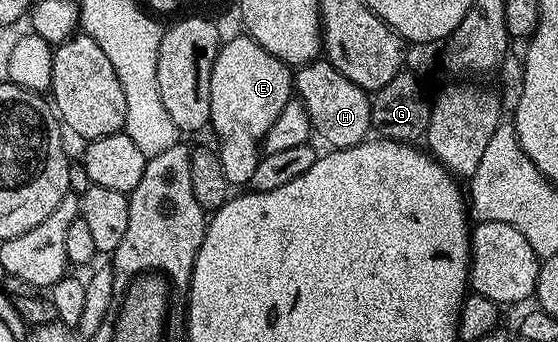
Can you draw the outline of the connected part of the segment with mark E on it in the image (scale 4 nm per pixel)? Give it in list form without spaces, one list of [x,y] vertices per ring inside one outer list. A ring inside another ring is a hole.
[[[240,34],[220,47],[211,75],[210,127],[223,139],[223,148],[218,149],[219,161],[234,185],[250,185],[253,170],[261,159],[263,136],[292,98],[292,69],[250,36]]]

